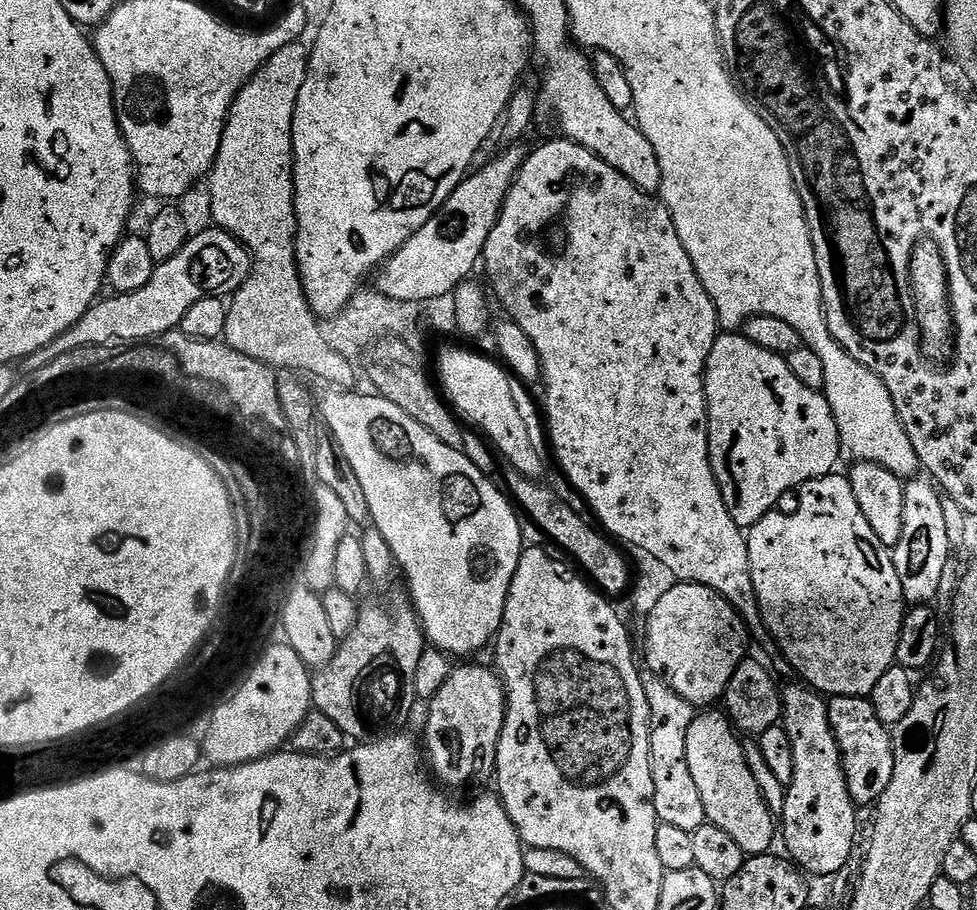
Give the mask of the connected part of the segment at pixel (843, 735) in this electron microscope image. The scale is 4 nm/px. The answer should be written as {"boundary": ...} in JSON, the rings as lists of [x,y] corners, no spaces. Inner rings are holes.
{"boundary":[[[834,696],[828,700],[830,726],[840,747],[840,757],[844,759],[844,773],[852,800],[857,806],[875,805],[880,796],[890,786],[894,774],[894,750],[889,725],[883,724],[874,714],[871,699],[863,696]]]}

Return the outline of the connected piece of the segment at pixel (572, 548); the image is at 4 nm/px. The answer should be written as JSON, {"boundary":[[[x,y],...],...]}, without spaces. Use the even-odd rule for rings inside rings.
{"boundary":[[[507,462],[501,463],[498,468],[498,475],[499,474],[501,478],[504,479],[504,482],[502,481],[503,487],[506,489],[507,495],[514,501],[515,507],[519,509],[524,516],[525,514],[528,515],[527,523],[531,525],[531,527],[540,530],[545,541],[547,541],[553,549],[561,548],[561,550],[565,552],[563,555],[567,557],[601,593],[616,598],[619,592],[625,591],[624,593],[627,593],[629,591],[629,557],[627,555],[624,557],[623,554],[619,552],[621,549],[617,547],[603,531],[597,530],[595,527],[592,529],[558,493],[551,492],[548,488],[543,488],[543,486],[540,485],[541,481],[539,479],[524,476],[514,465]]]}

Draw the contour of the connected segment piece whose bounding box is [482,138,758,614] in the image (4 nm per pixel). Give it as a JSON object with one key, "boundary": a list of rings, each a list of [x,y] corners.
{"boundary":[[[555,139],[542,145],[537,152],[527,153],[524,164],[512,181],[512,189],[504,199],[494,230],[490,230],[490,238],[484,247],[482,268],[488,271],[488,280],[501,306],[509,312],[510,320],[526,332],[539,356],[545,392],[542,408],[546,413],[546,428],[548,424],[548,432],[552,435],[556,460],[568,475],[569,482],[580,491],[581,498],[592,507],[593,514],[600,519],[599,527],[609,537],[615,538],[621,545],[645,549],[654,554],[674,572],[677,581],[706,586],[726,598],[726,602],[730,602],[737,612],[755,613],[758,598],[750,578],[748,538],[745,529],[739,528],[734,518],[730,518],[730,510],[726,510],[726,502],[710,462],[704,371],[718,335],[714,302],[710,294],[706,294],[694,270],[694,262],[690,262],[690,254],[686,254],[686,246],[682,246],[682,238],[678,238],[678,230],[674,230],[674,222],[664,203],[638,190],[626,177],[618,174],[618,170],[573,140]]]}

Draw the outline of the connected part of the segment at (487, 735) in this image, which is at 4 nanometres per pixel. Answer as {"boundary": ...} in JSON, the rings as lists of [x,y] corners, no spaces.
{"boundary":[[[470,662],[451,669],[447,680],[427,705],[422,750],[429,773],[443,787],[458,786],[480,773],[488,777],[493,773],[505,724],[507,700],[499,673],[491,667],[466,663]]]}

